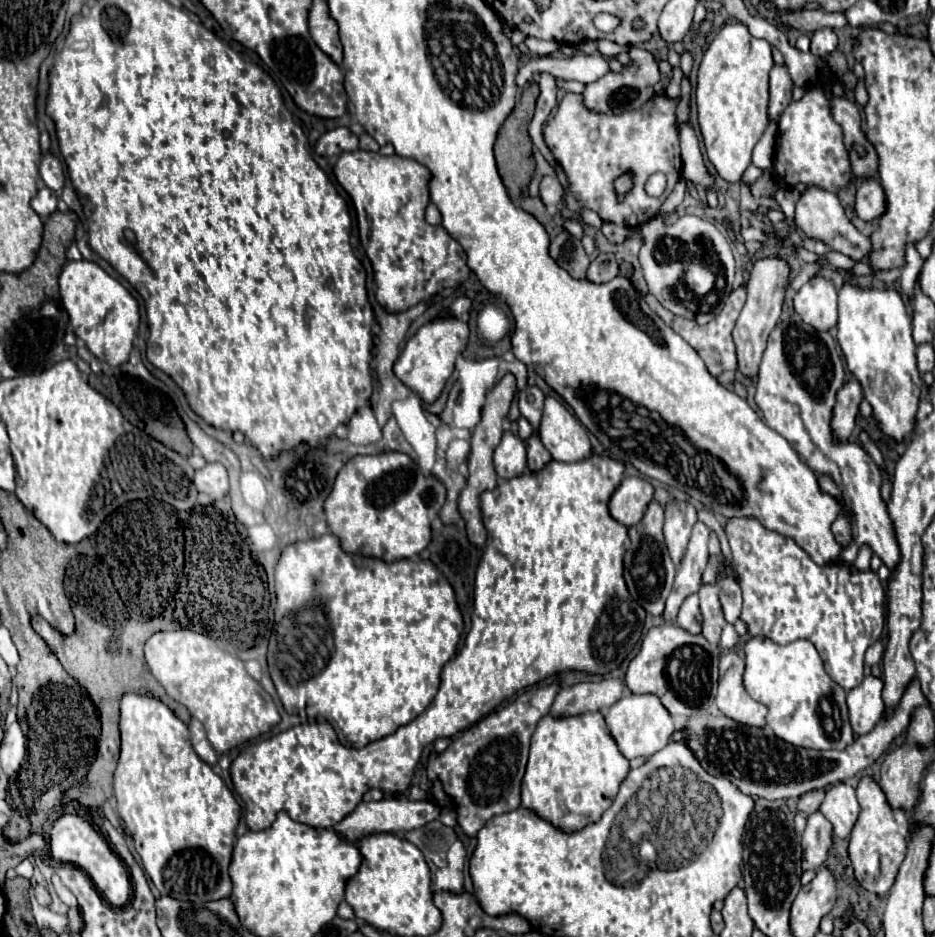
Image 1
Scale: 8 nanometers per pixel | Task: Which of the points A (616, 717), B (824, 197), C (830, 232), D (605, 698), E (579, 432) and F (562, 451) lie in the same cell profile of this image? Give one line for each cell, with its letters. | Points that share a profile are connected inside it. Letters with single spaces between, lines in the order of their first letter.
A
B C
D
E F

